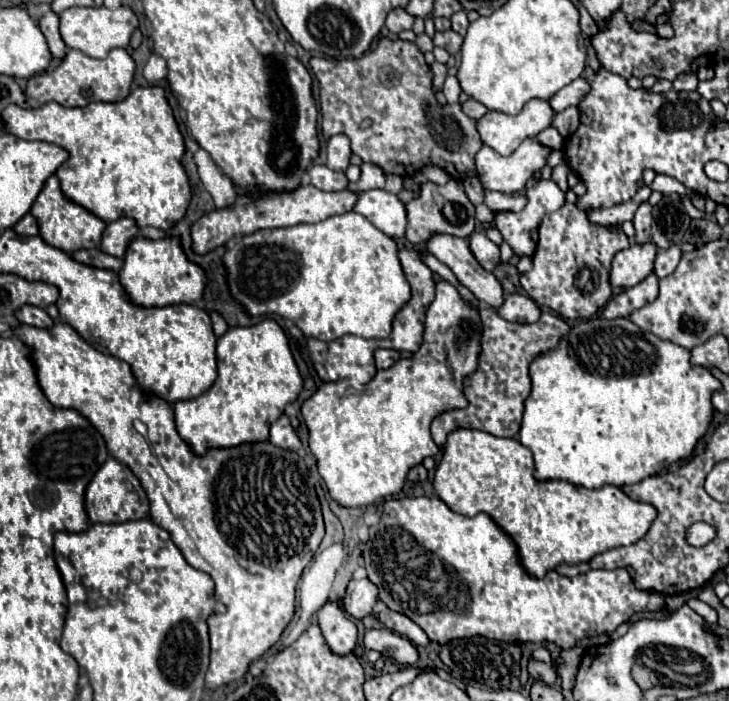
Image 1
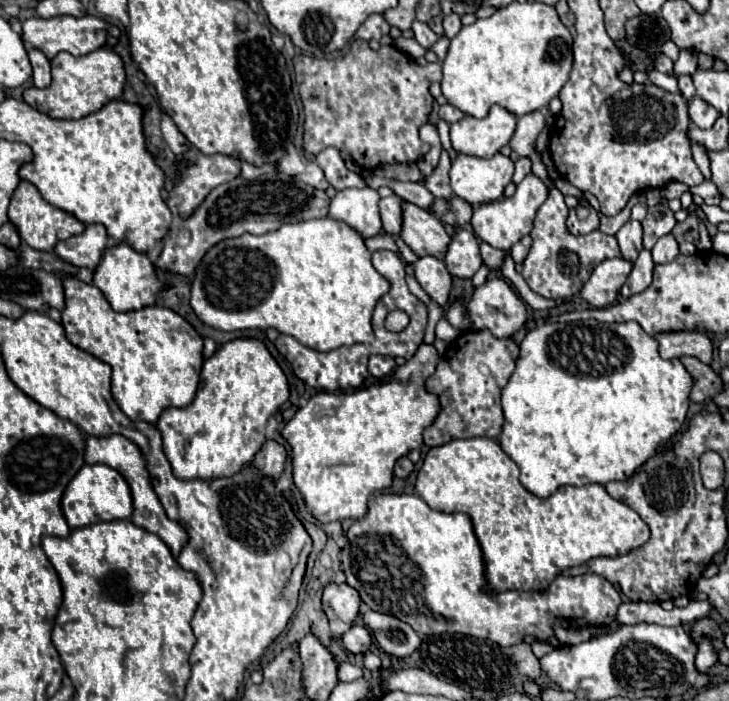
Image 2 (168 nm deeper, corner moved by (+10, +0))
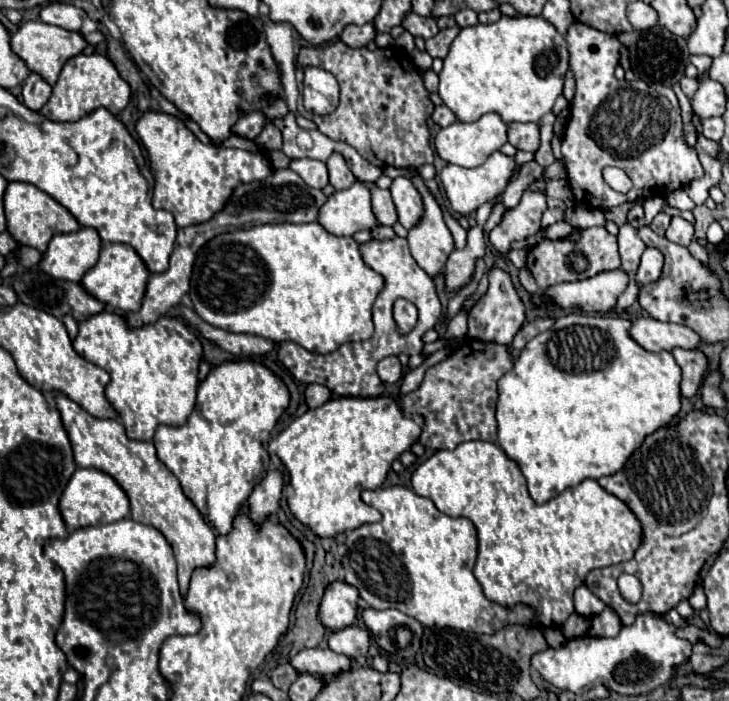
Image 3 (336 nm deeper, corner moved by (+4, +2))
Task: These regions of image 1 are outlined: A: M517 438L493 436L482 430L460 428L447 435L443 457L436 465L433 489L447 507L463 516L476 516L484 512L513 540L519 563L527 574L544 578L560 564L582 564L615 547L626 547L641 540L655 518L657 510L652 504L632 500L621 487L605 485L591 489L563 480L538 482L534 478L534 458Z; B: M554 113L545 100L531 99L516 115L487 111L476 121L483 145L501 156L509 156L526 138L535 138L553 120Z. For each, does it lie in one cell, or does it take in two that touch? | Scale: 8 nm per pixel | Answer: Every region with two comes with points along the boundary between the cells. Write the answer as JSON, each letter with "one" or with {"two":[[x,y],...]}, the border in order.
{"A":"one","B":"one"}

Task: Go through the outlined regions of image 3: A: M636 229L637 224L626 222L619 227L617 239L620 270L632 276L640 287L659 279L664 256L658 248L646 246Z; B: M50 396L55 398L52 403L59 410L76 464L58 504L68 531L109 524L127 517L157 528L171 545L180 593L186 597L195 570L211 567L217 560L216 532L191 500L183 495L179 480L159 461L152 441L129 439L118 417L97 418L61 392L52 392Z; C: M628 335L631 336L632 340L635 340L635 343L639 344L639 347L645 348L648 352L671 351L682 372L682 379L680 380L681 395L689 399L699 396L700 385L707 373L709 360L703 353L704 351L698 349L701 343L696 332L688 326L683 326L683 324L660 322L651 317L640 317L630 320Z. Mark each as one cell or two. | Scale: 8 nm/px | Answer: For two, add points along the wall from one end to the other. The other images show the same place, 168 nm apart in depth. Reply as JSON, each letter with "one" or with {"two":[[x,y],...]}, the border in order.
{"A":{"two":[[647,246],[642,252],[639,265],[632,277]]},"B":{"two":[[76,467],[94,467],[104,471],[121,488],[128,499],[130,516]]},"C":{"two":[[697,349],[675,346],[670,350]]}}

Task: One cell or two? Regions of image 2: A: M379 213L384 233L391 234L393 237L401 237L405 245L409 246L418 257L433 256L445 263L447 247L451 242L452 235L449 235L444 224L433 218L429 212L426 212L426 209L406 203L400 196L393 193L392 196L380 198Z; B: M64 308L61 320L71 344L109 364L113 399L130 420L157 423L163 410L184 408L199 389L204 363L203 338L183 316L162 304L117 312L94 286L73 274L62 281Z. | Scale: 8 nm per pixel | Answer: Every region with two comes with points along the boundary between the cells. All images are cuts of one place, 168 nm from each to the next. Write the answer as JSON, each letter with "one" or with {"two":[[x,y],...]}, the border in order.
{"A":{"two":[[405,202],[402,206],[402,230],[400,236]]},"B":"one"}

